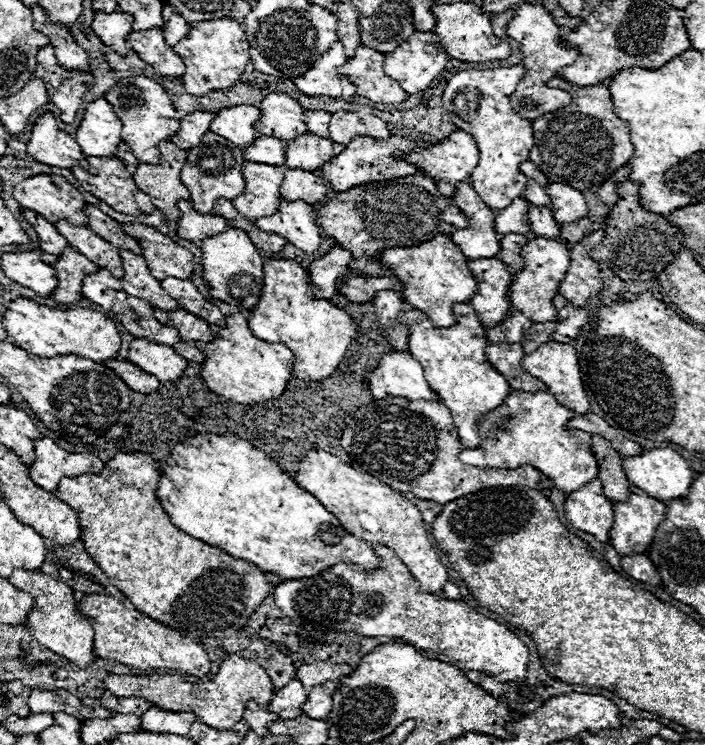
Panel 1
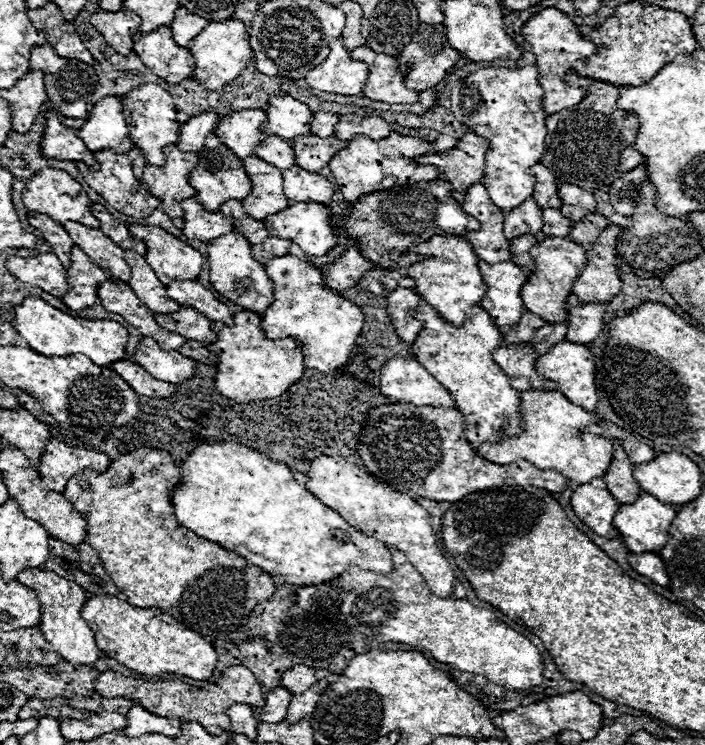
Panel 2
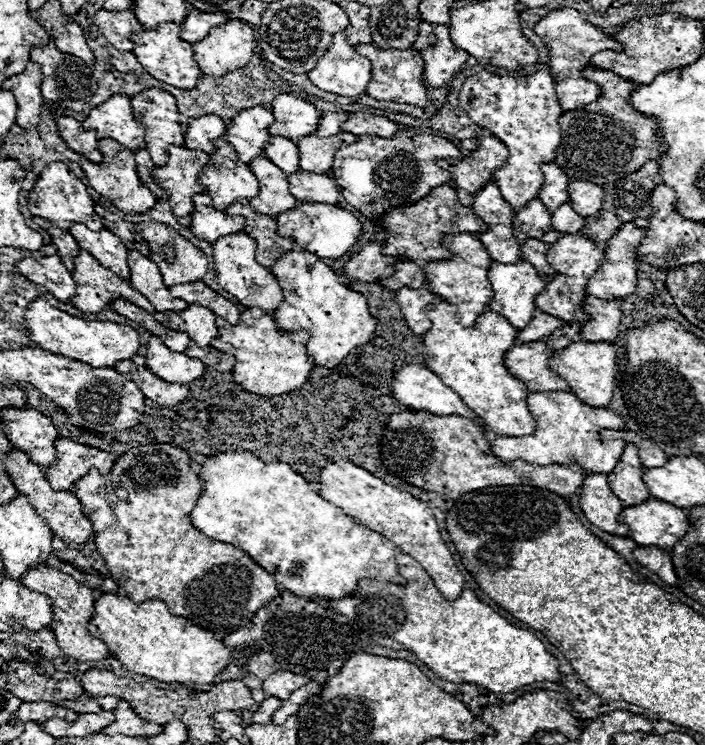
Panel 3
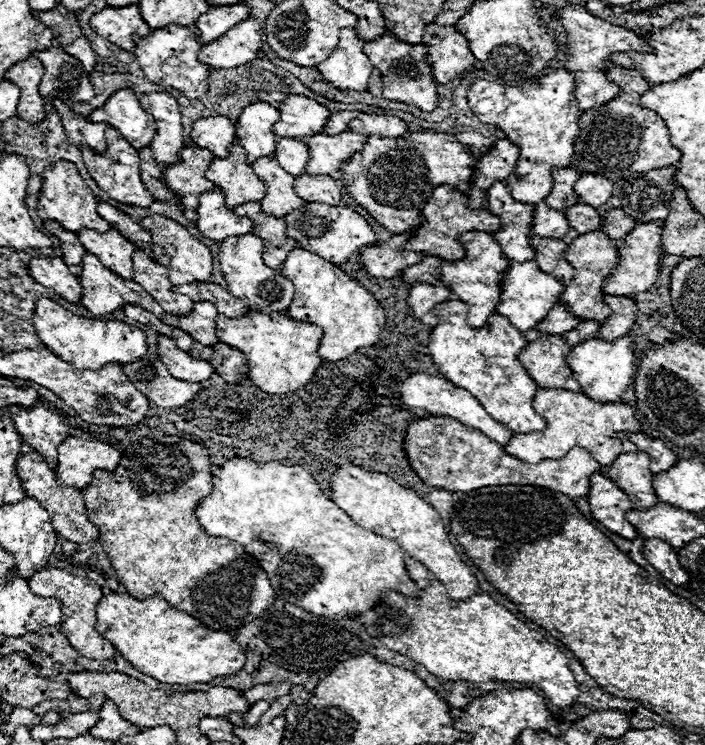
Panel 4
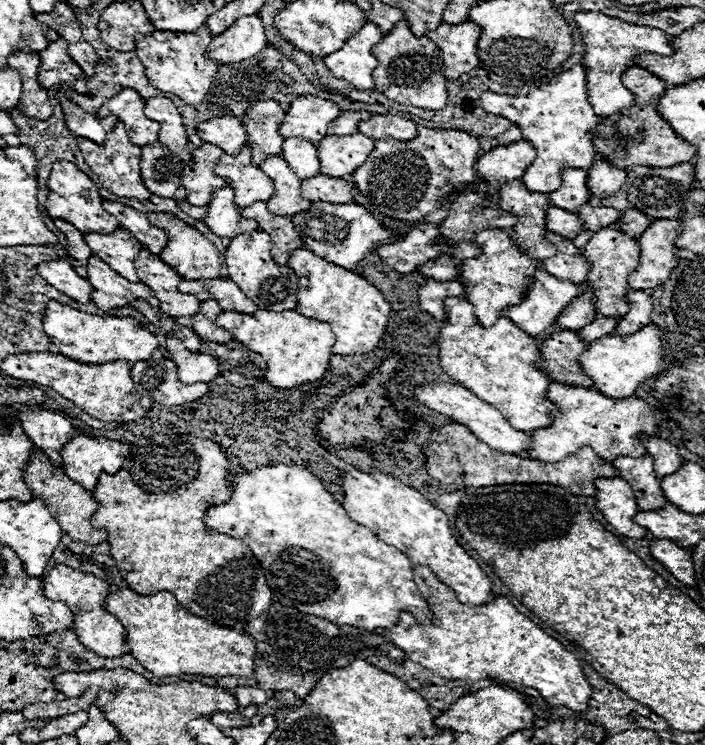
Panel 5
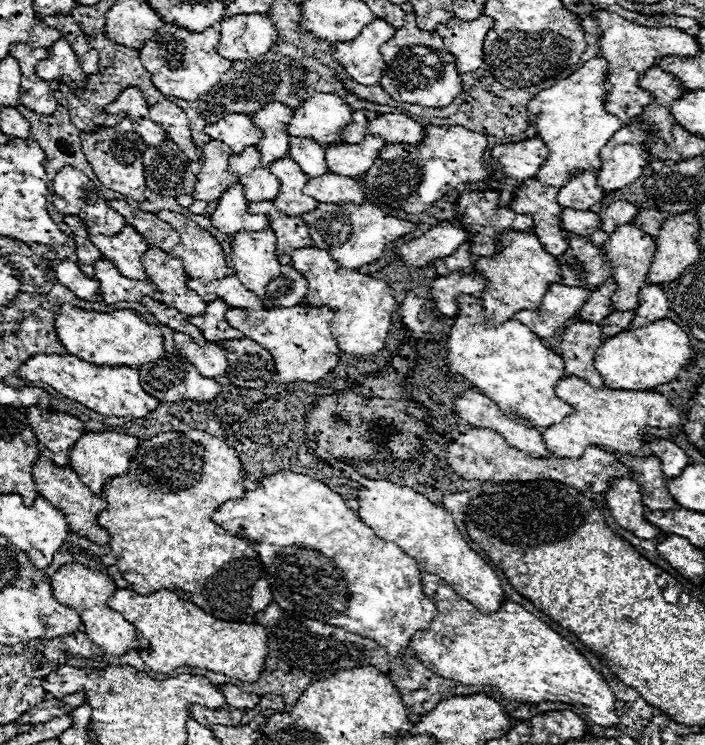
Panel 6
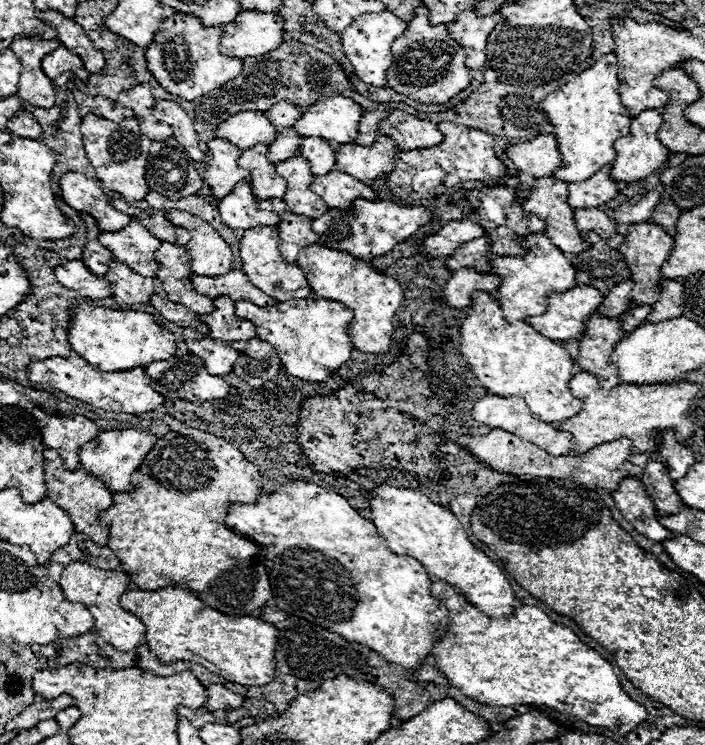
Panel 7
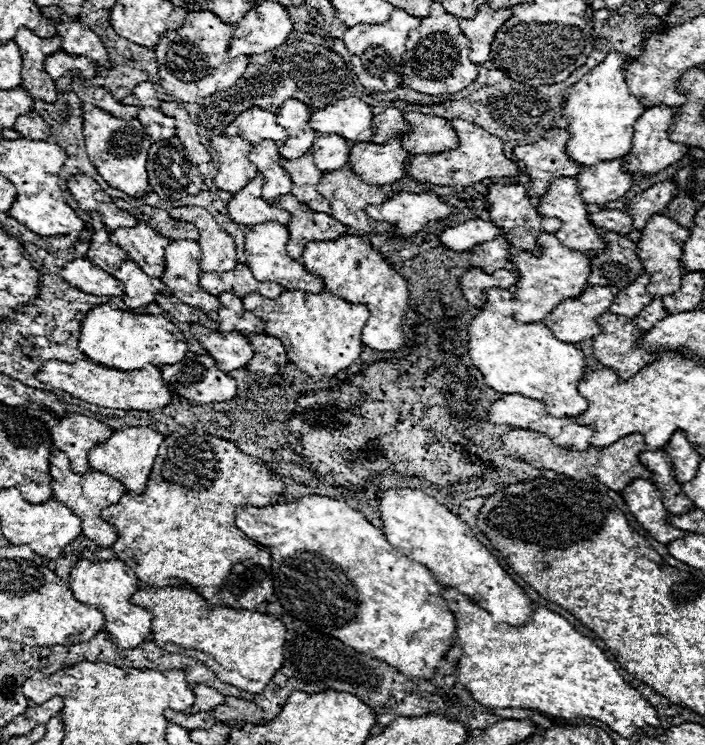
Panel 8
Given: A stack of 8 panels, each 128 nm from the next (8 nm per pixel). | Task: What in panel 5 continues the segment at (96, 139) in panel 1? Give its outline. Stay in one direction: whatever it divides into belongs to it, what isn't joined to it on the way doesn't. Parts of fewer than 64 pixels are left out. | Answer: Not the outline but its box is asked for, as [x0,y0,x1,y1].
[96,88,160,146]

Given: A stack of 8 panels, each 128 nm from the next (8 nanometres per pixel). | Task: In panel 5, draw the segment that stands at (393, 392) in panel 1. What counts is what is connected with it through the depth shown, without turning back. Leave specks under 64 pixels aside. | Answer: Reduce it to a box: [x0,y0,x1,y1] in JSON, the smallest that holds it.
[412,382,530,456]

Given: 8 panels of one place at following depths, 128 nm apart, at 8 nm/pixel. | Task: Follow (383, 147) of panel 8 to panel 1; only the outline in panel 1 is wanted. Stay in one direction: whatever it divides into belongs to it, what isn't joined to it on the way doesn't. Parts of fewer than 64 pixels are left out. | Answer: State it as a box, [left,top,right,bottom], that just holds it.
[284,136,346,172]

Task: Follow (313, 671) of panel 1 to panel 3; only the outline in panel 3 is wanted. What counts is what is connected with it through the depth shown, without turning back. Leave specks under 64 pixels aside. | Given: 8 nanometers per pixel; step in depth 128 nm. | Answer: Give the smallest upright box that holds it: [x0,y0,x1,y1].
[262,670,310,700]

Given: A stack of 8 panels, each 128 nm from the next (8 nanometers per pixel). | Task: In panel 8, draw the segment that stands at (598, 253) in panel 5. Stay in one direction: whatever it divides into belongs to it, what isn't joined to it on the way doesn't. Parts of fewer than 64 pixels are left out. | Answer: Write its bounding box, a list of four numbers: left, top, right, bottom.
[636,214,688,296]

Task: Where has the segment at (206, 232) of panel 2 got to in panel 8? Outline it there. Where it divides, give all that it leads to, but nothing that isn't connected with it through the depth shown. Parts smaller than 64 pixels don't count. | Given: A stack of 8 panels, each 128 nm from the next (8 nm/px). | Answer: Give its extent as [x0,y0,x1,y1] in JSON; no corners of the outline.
[228,176,290,226]

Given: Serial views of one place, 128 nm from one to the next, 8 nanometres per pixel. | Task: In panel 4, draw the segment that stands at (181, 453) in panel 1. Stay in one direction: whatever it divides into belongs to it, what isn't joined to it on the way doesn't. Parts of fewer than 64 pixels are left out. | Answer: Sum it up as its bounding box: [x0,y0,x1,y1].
[194,458,418,620]

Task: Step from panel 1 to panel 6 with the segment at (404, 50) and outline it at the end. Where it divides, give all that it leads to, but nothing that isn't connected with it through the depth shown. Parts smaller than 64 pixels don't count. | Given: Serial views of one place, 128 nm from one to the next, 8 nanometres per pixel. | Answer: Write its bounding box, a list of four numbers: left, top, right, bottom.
[436,16,492,74]

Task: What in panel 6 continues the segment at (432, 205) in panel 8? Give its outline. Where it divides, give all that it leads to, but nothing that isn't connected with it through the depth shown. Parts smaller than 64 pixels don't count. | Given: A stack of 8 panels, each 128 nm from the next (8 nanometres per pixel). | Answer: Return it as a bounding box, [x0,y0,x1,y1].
[300,204,416,268]

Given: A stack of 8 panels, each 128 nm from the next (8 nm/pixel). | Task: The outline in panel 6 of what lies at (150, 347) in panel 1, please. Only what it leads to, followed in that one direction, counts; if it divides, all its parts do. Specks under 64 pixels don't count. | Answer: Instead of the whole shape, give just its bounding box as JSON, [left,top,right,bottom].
[174,332,226,378]

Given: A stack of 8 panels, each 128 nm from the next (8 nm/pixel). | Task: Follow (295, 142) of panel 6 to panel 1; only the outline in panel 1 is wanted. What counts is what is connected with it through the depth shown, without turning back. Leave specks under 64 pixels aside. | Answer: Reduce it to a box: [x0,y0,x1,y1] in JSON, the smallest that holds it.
[244,136,284,164]

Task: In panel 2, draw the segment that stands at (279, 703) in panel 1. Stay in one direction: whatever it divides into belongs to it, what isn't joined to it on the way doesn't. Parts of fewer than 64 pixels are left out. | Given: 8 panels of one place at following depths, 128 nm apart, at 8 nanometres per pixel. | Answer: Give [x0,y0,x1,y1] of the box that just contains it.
[256,686,292,722]

